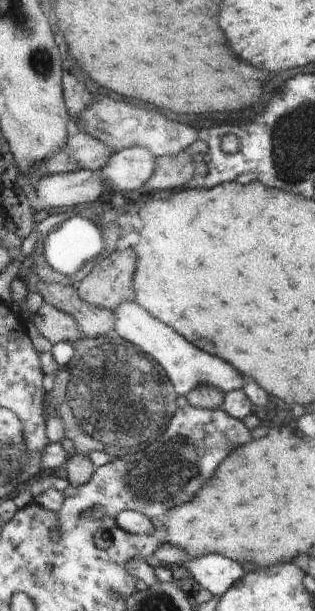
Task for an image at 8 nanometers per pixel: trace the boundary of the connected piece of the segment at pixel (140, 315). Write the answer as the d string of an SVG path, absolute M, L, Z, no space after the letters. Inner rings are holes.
M135 300L121 302L113 312L116 334L135 347L139 347L151 358L156 359L164 367L169 378L172 379L177 394L187 396L191 390L197 390L197 386L213 386L227 396L228 392L243 388L244 382L241 374L229 362L221 360L217 355L200 350L193 342L189 342L176 331L173 331L171 327L166 326L155 316L149 314Z

